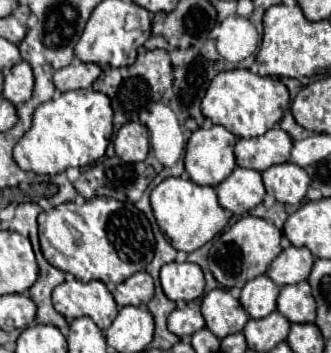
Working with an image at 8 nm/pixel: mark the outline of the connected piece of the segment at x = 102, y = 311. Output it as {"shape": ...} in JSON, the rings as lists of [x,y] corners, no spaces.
{"shape":[[[66,280],[52,292],[54,308],[68,320],[78,316],[88,316],[100,330],[106,330],[118,314],[118,306],[110,290],[94,280],[94,282],[78,282]]]}

